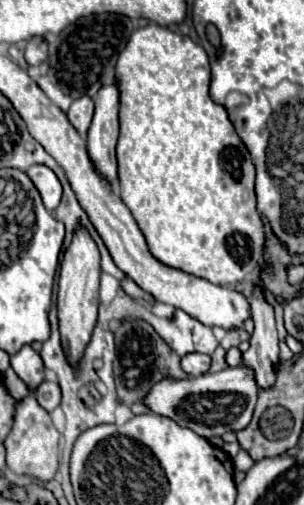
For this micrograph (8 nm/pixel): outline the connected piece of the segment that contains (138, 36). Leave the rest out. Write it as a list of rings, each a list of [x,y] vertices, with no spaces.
[[[148,24],[134,30],[116,64],[120,138],[116,146],[120,196],[136,218],[156,260],[186,274],[232,286],[258,268],[264,226],[256,210],[254,164],[224,106],[210,98],[210,62],[202,46],[170,28]]]

